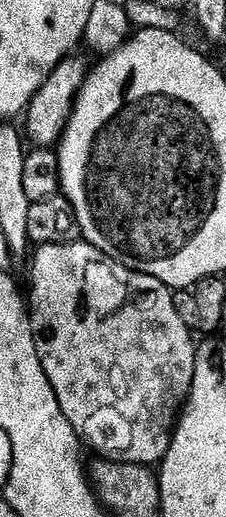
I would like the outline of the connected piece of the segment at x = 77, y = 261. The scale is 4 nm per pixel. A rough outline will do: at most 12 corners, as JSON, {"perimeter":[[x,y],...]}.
{"perimeter":[[37,246],[29,323],[102,459],[165,458],[198,343],[174,291]]}

